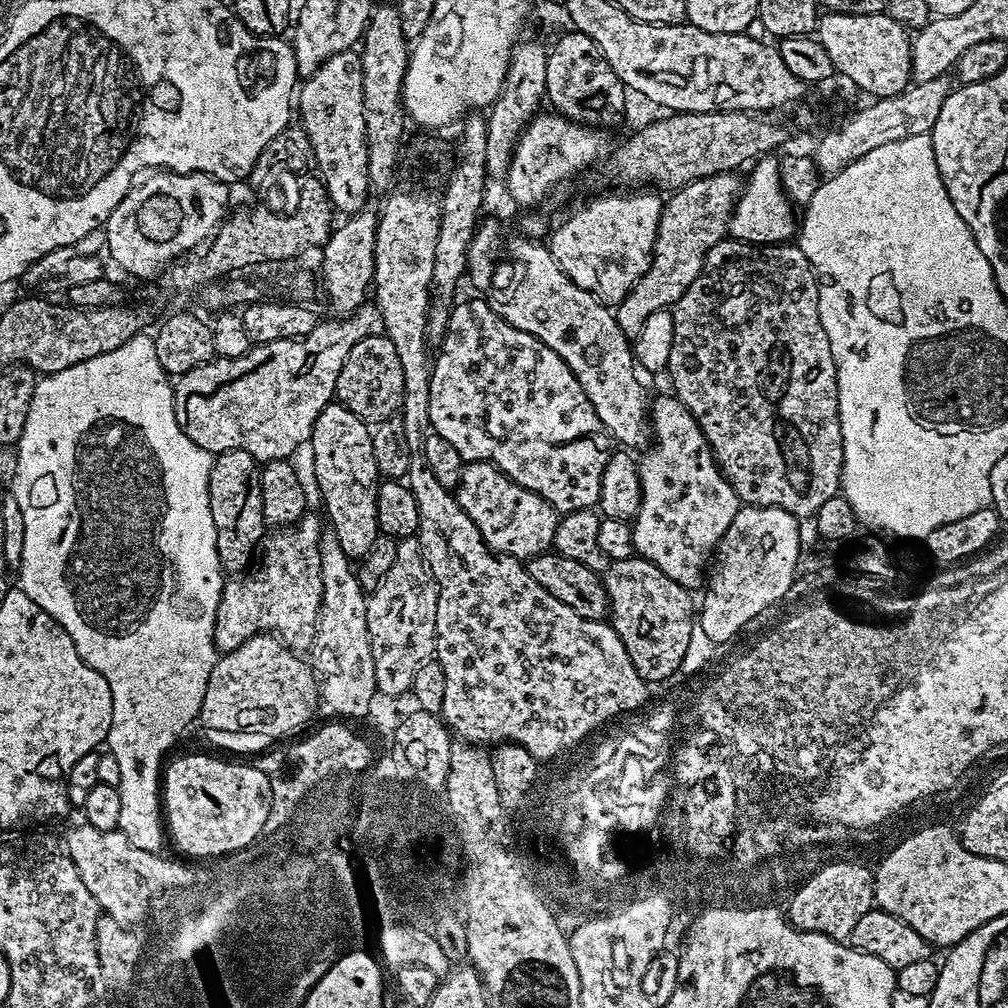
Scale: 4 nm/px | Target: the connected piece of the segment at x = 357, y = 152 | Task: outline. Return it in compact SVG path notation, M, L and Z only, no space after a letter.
M355 51L340 52L326 58L320 68L299 85L298 124L313 147L315 171L328 191L328 203L337 213L365 211L367 204L364 203L370 197L368 139L362 110L362 66Z

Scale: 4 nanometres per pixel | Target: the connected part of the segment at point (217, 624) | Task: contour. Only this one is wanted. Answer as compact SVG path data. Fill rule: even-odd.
M305 514L297 524L273 531L263 541L255 567L235 578L225 579L214 622L217 653L234 650L250 637L261 634L275 634L280 643L293 650L311 649L322 602L322 572L319 570L322 526L319 518L312 515Z

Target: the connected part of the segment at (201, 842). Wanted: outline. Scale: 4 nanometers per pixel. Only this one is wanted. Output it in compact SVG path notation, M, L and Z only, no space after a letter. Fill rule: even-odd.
M180 756L170 764L162 772L162 808L166 813L166 828L171 843L173 840L185 852L185 857L223 858L232 852L251 849L248 840L264 823L264 815L268 810L268 784L265 784L264 776L249 768L236 767L231 759L219 760L216 756Z

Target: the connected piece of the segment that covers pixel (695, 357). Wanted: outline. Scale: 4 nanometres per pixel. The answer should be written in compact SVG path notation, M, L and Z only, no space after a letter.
M725 238L719 240L717 244L710 250L710 254L706 254L702 270L698 274L698 278L694 278L694 282L690 282L690 286L686 290L686 294L682 294L682 298L678 298L678 302L671 305L670 311L674 318L674 346L670 346L670 362L666 369L666 376L672 379L671 391L677 400L681 400L690 410L690 414L698 422L698 426L702 430L702 434L706 438L706 442L712 447L712 457L716 460L720 472L730 482L730 486L736 491L736 496L741 502L748 506L758 508L781 508L786 510L791 516L797 518L815 517L816 512L829 498L834 498L840 491L840 475L842 474L842 462L844 455L842 454L842 432L840 430L840 419L838 418L838 378L836 377L836 363L834 362L834 354L830 350L830 338L826 338L826 330L822 330L822 318L818 314L818 298L820 297L820 285L816 271L812 269L812 264L806 258L806 254L800 249L799 243L785 242L783 244L743 244L741 240L733 240Z

